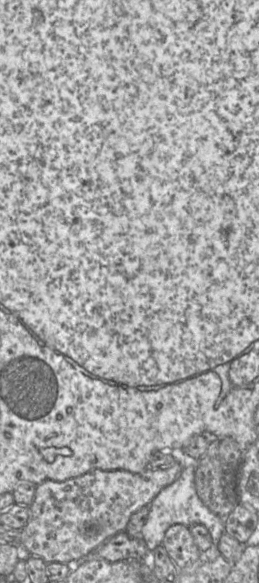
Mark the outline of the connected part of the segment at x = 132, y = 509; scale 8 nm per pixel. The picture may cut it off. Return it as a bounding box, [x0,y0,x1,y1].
[19,462,183,565]

